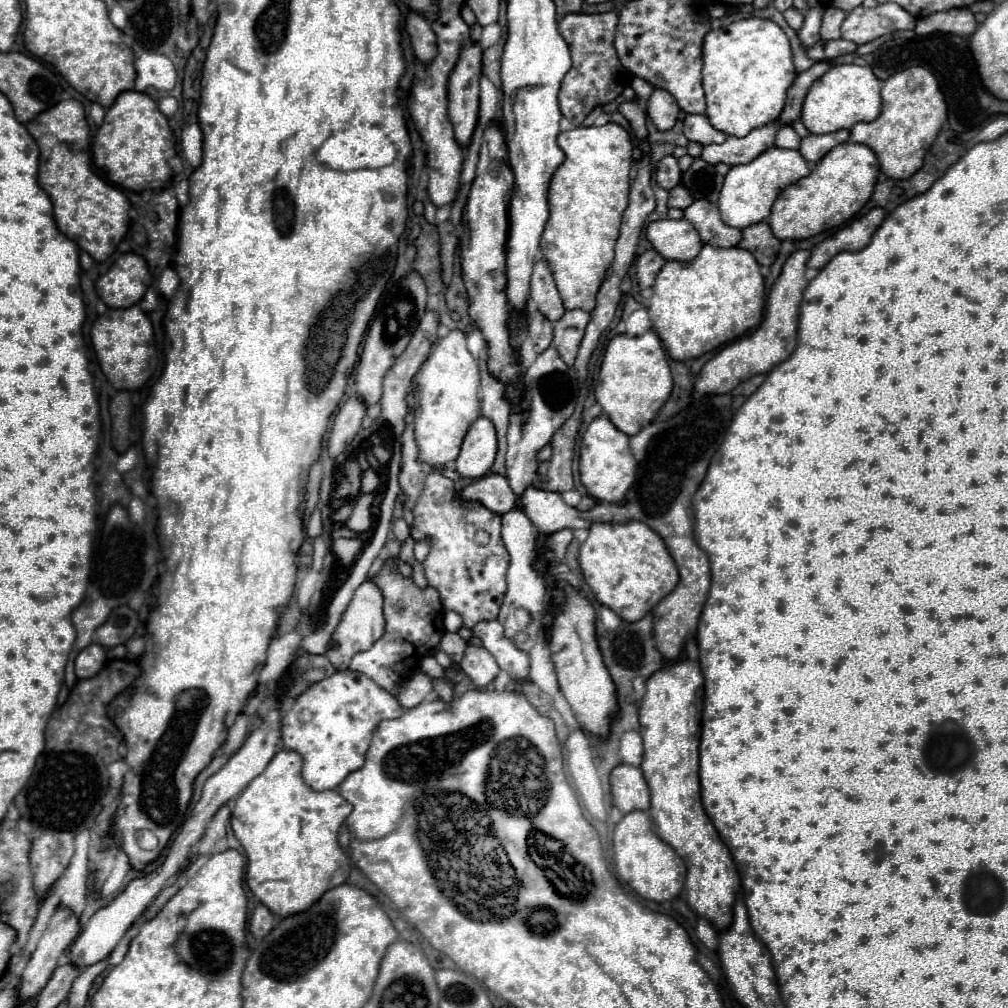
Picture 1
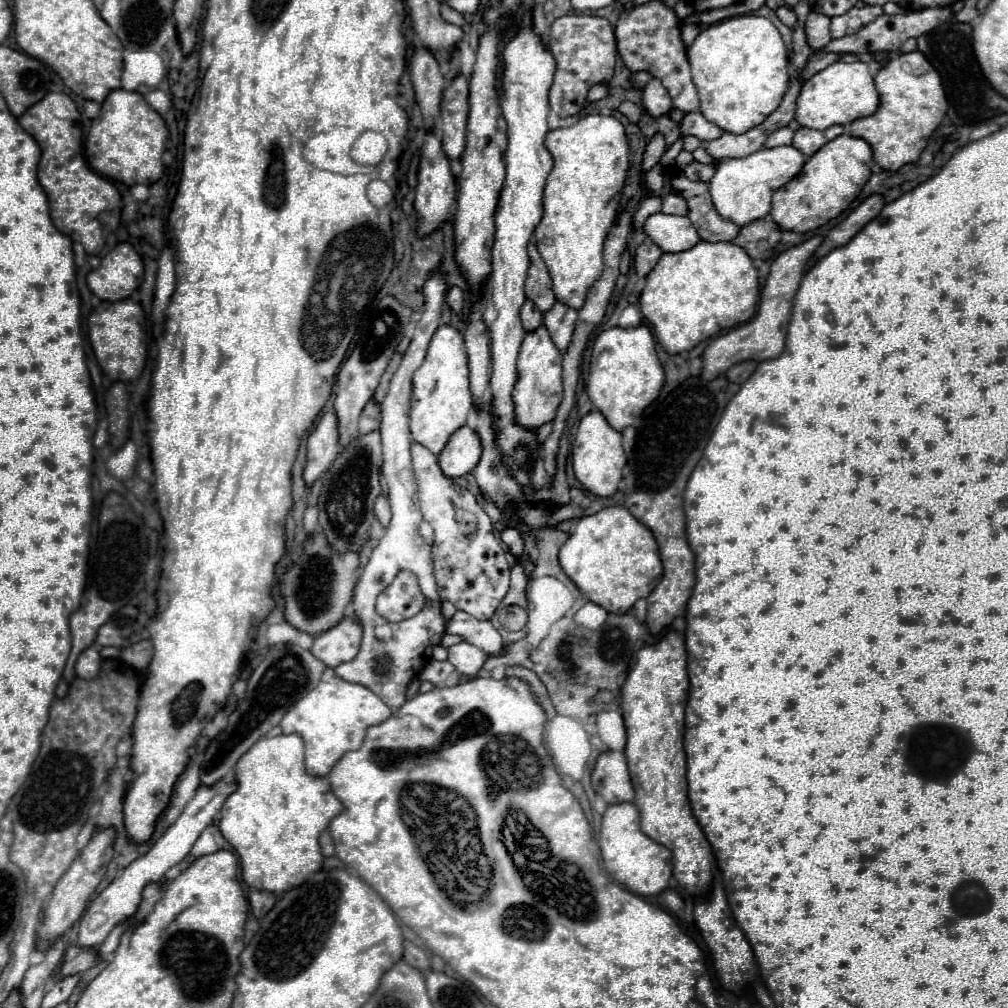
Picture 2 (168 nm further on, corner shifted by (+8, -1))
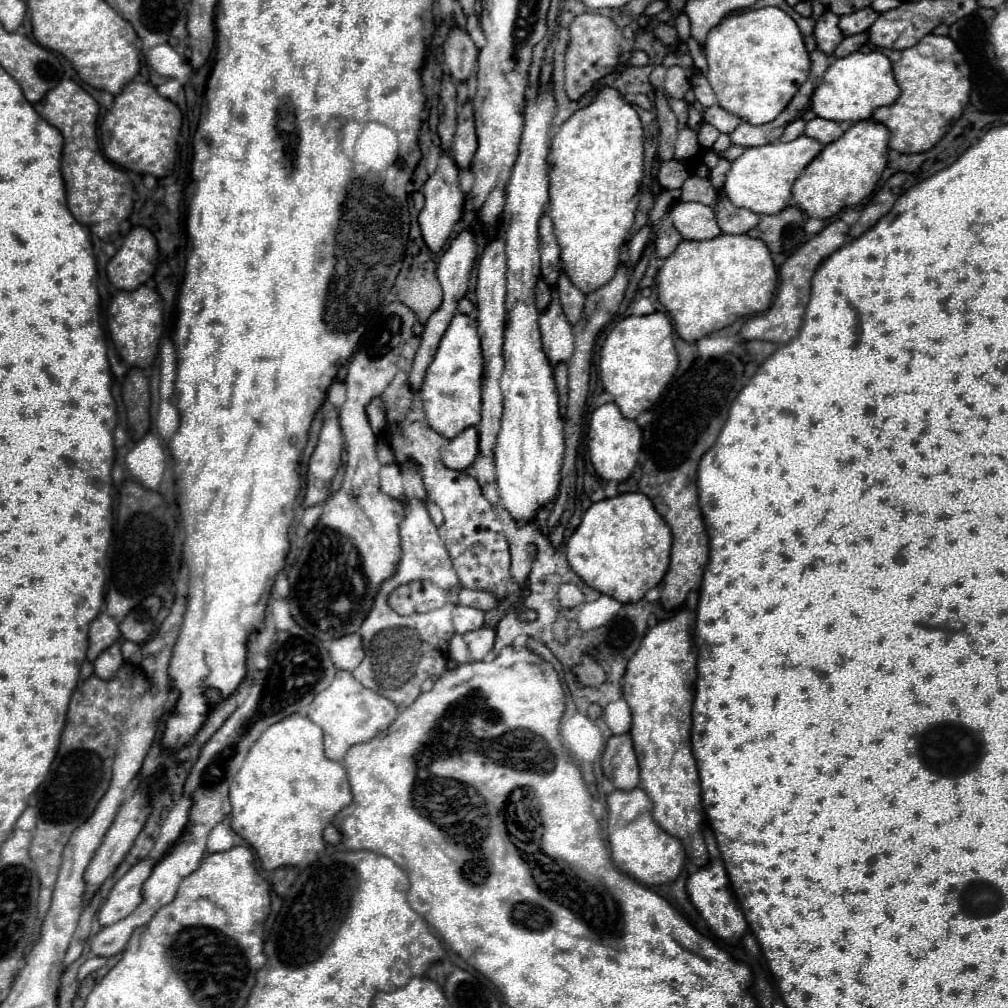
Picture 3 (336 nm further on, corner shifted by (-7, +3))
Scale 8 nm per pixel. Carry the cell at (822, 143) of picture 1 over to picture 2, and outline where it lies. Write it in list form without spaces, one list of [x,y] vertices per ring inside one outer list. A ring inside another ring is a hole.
[[[831,126],[827,130],[811,130],[811,128],[799,128],[793,138],[793,146],[801,150],[805,156],[813,156],[821,146],[825,146],[829,140],[843,134],[841,126]]]

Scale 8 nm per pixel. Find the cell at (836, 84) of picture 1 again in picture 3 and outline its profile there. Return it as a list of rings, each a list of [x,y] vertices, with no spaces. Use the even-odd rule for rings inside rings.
[[[856,52],[848,58],[838,58],[826,70],[822,84],[812,96],[812,110],[824,120],[860,122],[868,120],[880,106],[890,106],[898,100],[900,88],[892,76],[892,64],[882,52]]]

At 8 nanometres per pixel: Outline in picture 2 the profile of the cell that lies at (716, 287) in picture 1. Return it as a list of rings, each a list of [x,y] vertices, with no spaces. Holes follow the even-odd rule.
[[[701,240],[697,246],[675,252],[663,254],[655,268],[647,274],[647,286],[639,296],[639,306],[645,320],[651,324],[661,348],[669,354],[689,352],[699,342],[707,340],[721,330],[729,330],[733,326],[745,324],[757,310],[759,302],[760,284],[758,271],[755,270],[749,254],[731,242],[705,242]]]

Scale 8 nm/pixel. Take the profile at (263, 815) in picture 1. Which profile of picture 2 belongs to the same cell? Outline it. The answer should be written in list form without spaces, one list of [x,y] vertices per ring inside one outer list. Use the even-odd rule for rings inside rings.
[[[279,734],[259,738],[235,764],[233,780],[237,784],[237,790],[229,794],[229,798],[221,808],[219,830],[239,856],[242,880],[245,880],[251,888],[281,894],[283,890],[289,890],[305,882],[307,874],[317,872],[321,868],[323,856],[317,842],[319,834],[343,810],[343,806],[333,794],[327,778],[313,776],[305,770],[303,756],[305,746],[299,734]]]

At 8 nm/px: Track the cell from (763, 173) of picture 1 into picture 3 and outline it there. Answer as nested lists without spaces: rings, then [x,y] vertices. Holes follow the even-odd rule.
[[[800,136],[792,142],[774,142],[758,148],[746,148],[740,158],[732,162],[732,168],[724,182],[724,192],[734,206],[752,210],[754,214],[778,214],[790,204],[790,190],[794,180],[804,172],[804,168],[816,158],[822,144],[814,138]]]

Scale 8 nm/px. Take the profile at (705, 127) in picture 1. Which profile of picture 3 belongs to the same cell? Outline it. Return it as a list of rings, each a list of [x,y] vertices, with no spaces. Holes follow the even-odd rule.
[[[718,104],[710,106],[704,110],[704,122],[712,124],[714,128],[718,128],[722,134],[730,134],[742,120],[726,110],[722,110]]]

